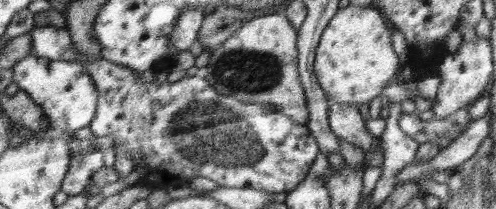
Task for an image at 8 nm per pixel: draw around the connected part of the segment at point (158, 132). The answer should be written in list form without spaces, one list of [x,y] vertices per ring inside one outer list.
[[[34,26],[31,50],[33,55],[49,60],[78,62],[87,67],[98,92],[96,115],[89,125],[96,137],[112,136],[114,148],[130,154],[133,169],[140,173],[137,184],[154,189],[188,186],[188,183],[202,176],[216,182],[218,187],[252,188],[265,192],[290,193],[306,178],[319,155],[316,137],[307,125],[297,124],[284,113],[273,109],[269,103],[246,104],[232,96],[221,95],[198,76],[184,77],[179,82],[165,82],[159,88],[141,81],[129,68],[101,60],[84,59],[73,48],[72,34],[68,28],[56,26]]]

